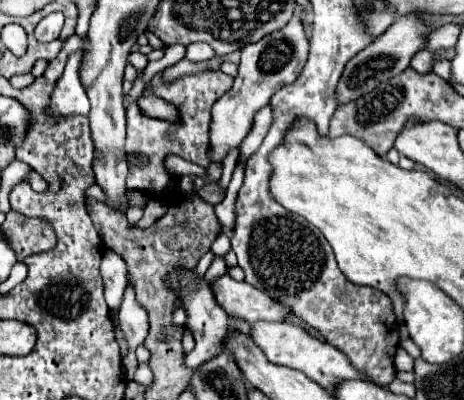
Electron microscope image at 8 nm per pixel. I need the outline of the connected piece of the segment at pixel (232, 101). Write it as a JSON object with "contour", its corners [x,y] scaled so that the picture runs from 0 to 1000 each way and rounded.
{"contour":[[[629,40],[629,50],[608,75],[595,75],[569,90],[565,100],[522,120],[517,175],[504,200],[504,215],[457,270],[453,400],[483,400],[496,370],[522,360],[522,350],[534,340],[543,320],[547,285],[582,255],[591,230],[599,230],[616,210],[629,210],[647,190],[664,145],[664,120],[668,120],[668,105],[655,80],[651,50],[642,40]]]}

